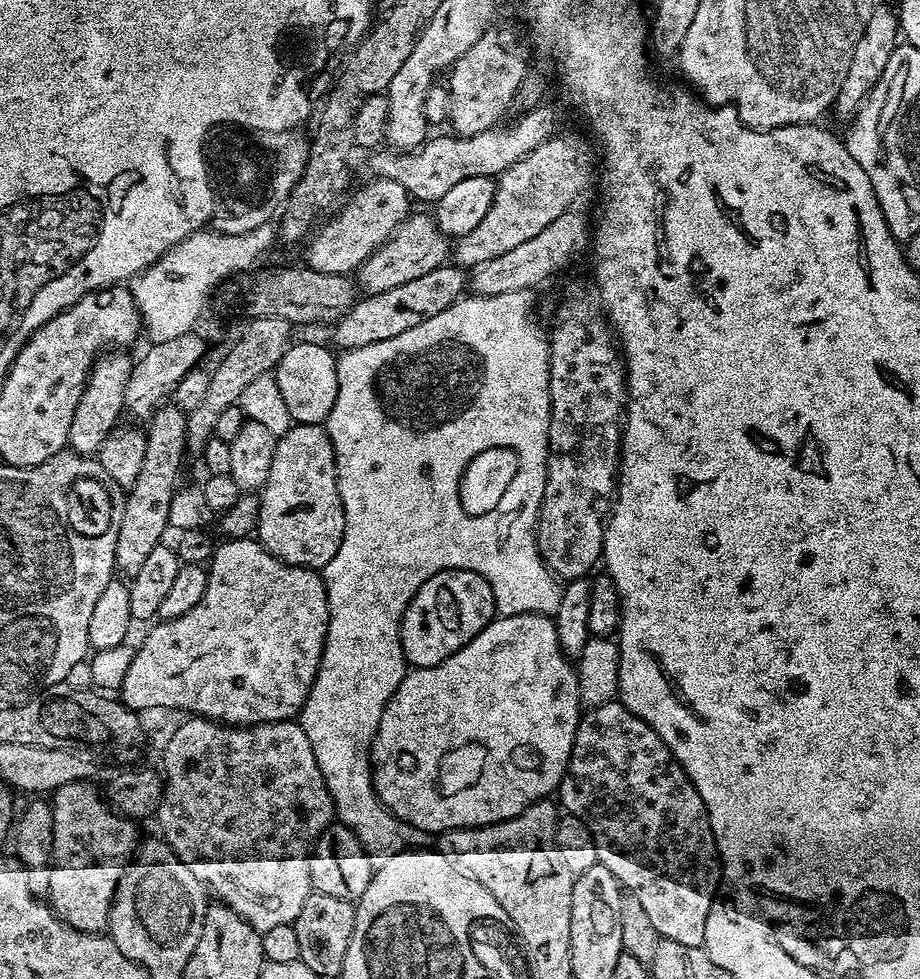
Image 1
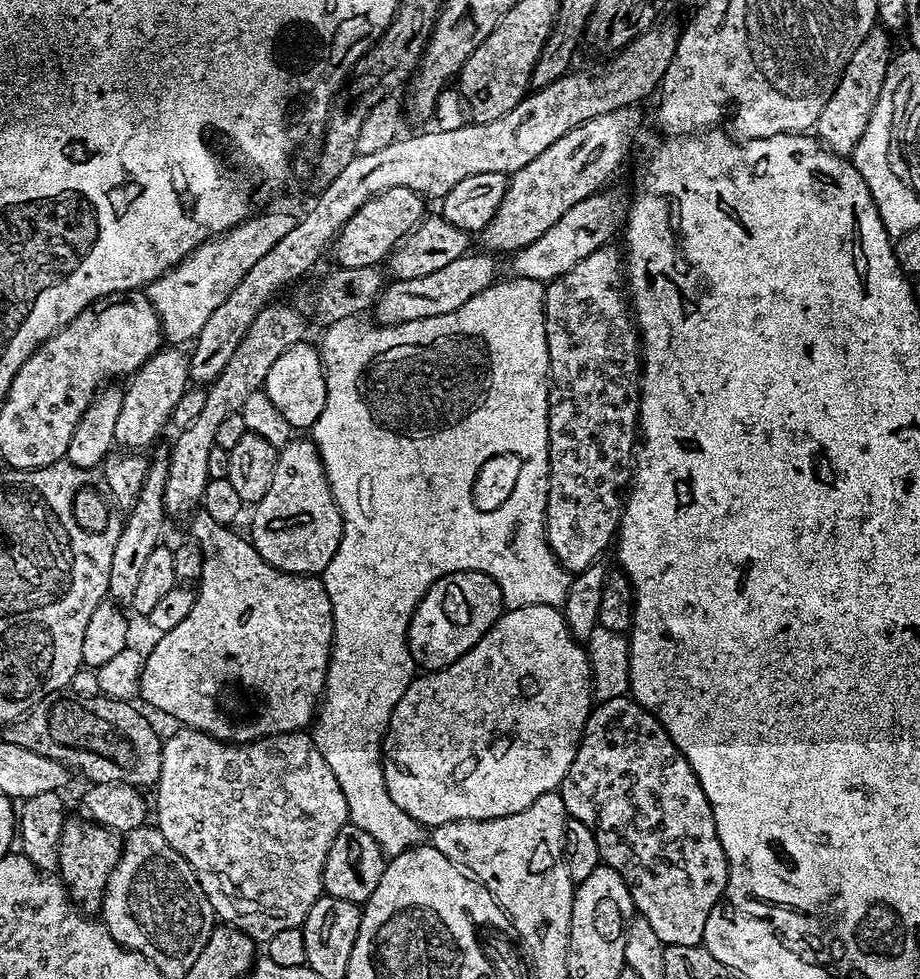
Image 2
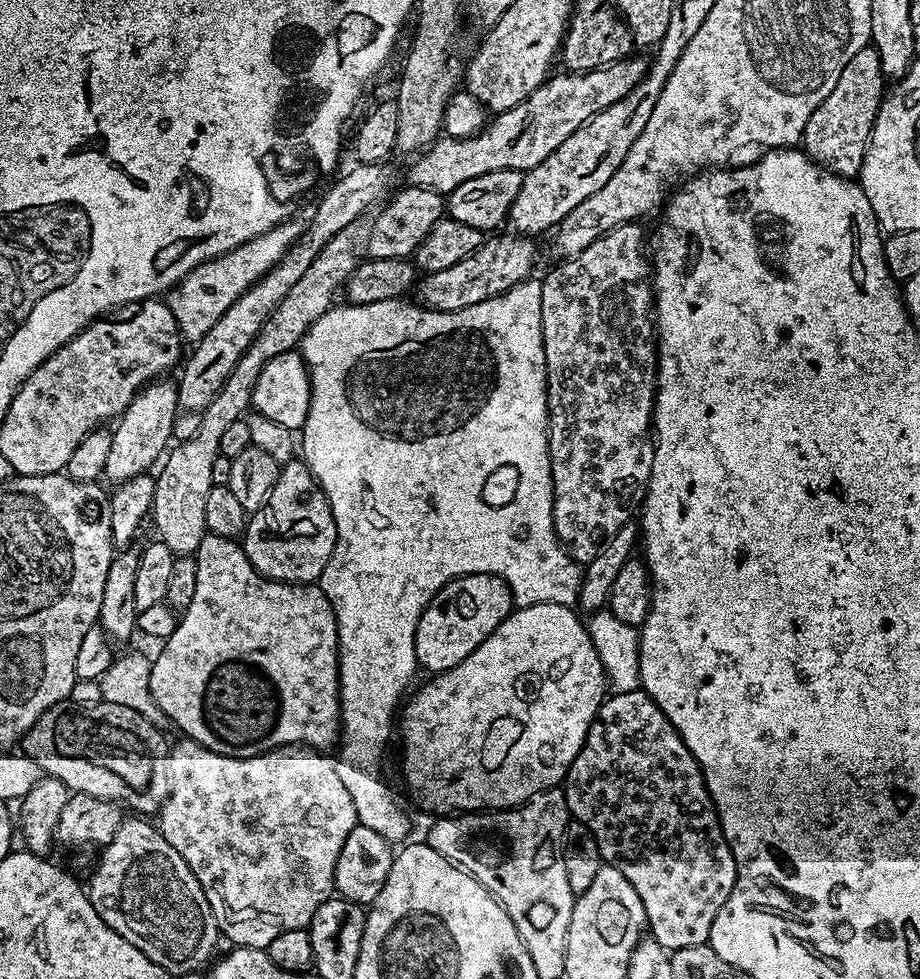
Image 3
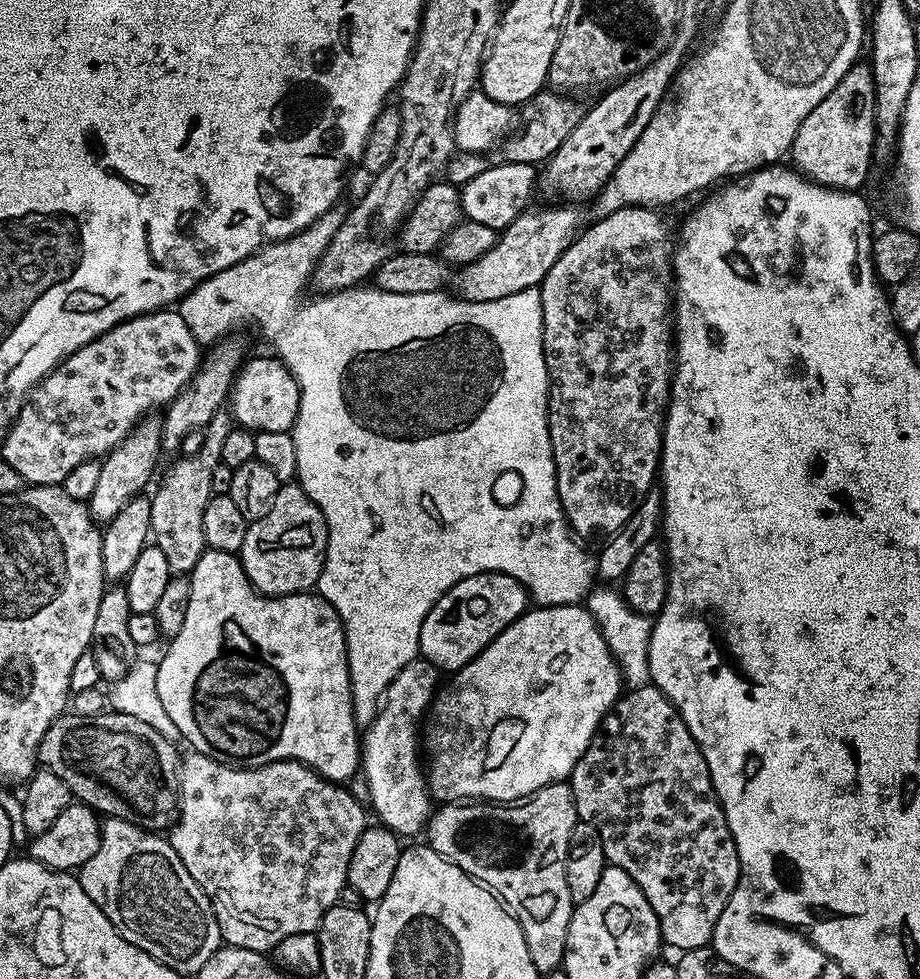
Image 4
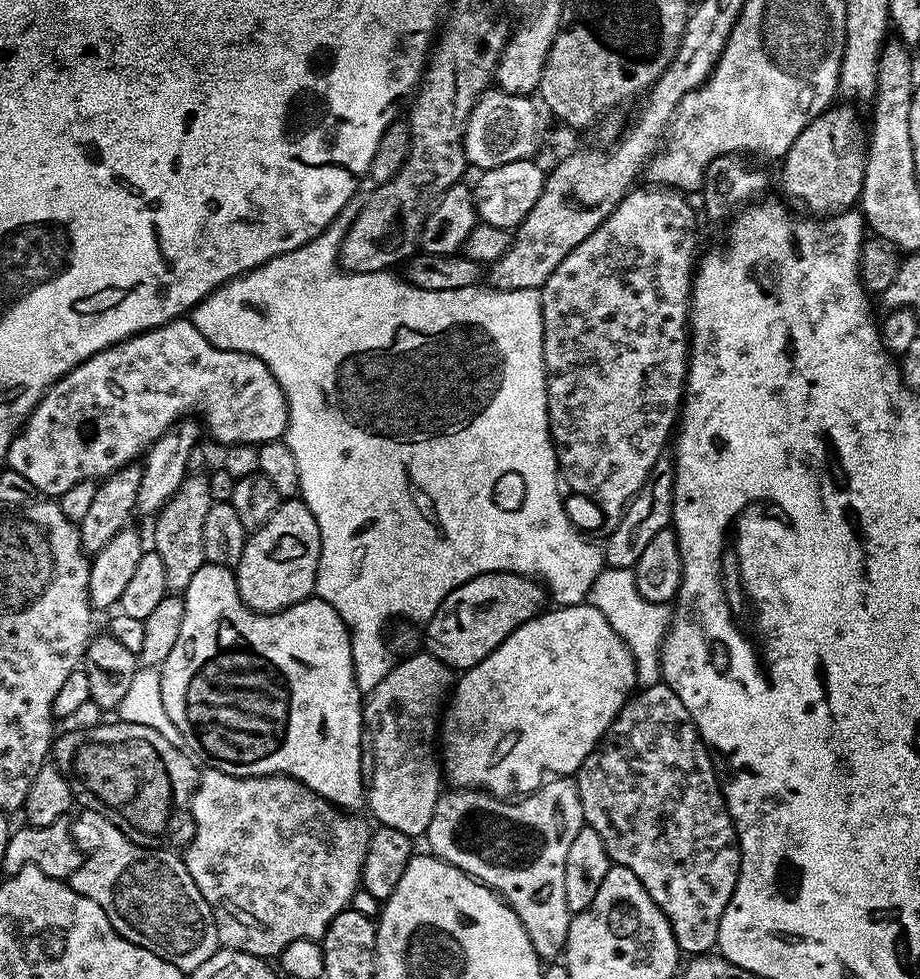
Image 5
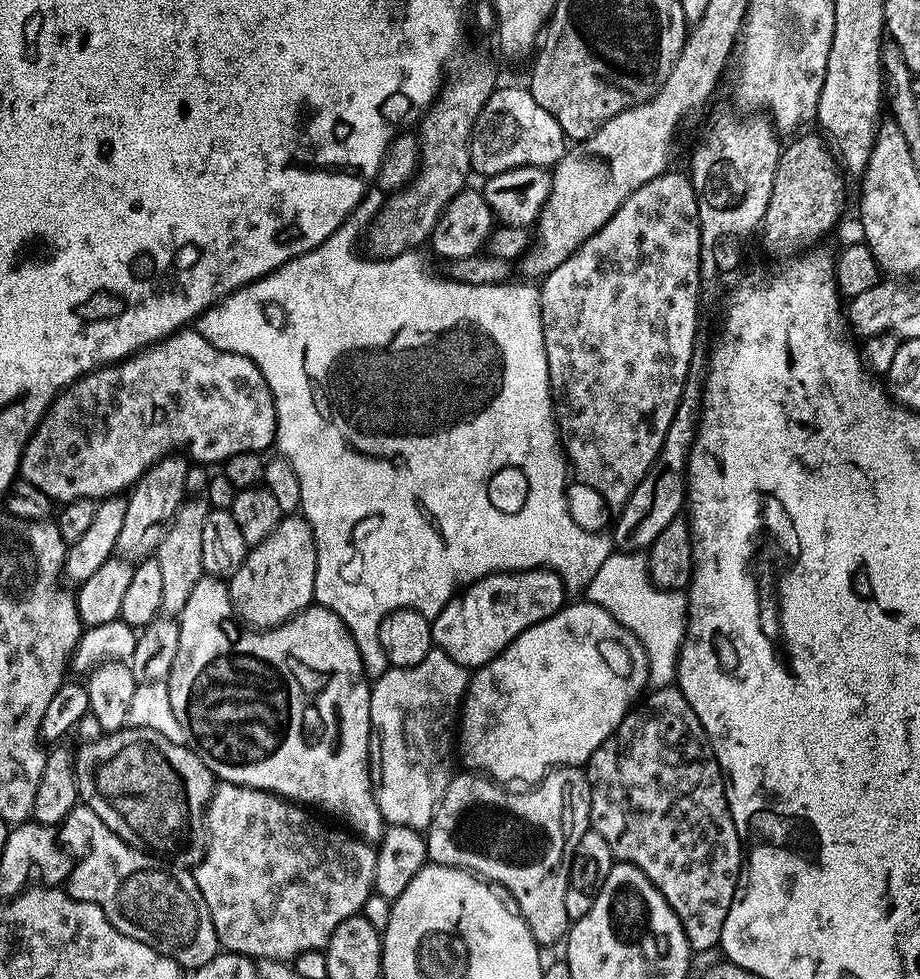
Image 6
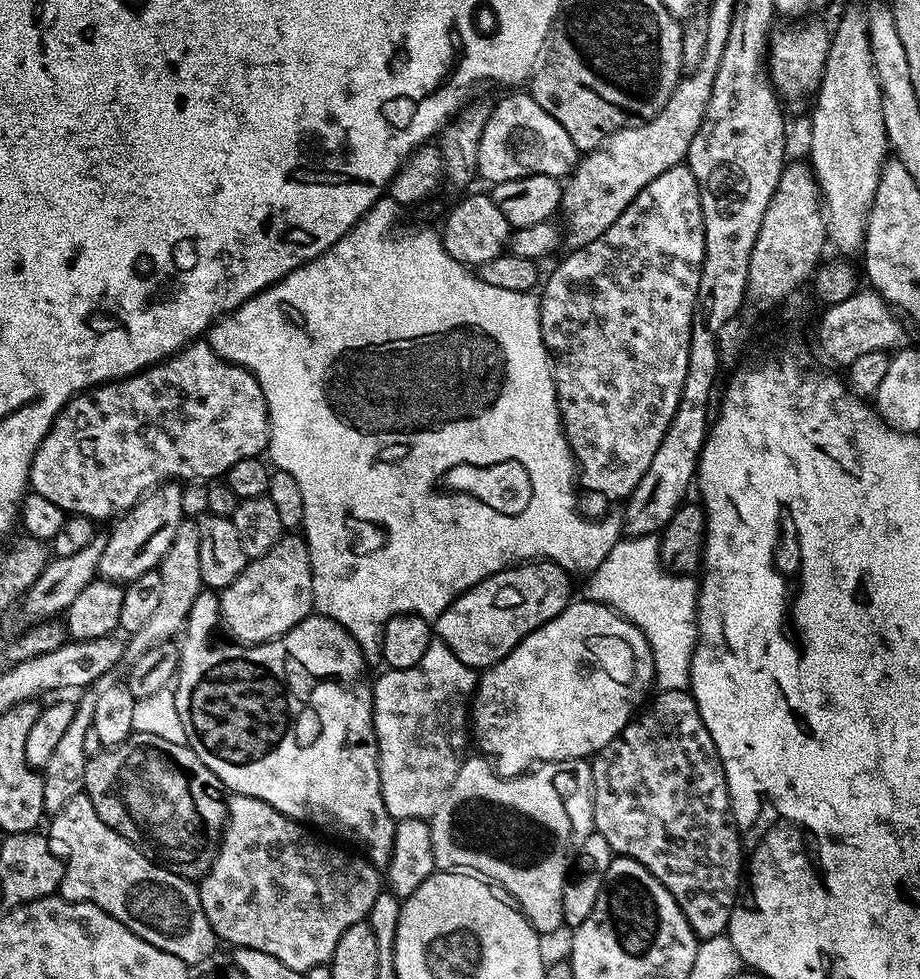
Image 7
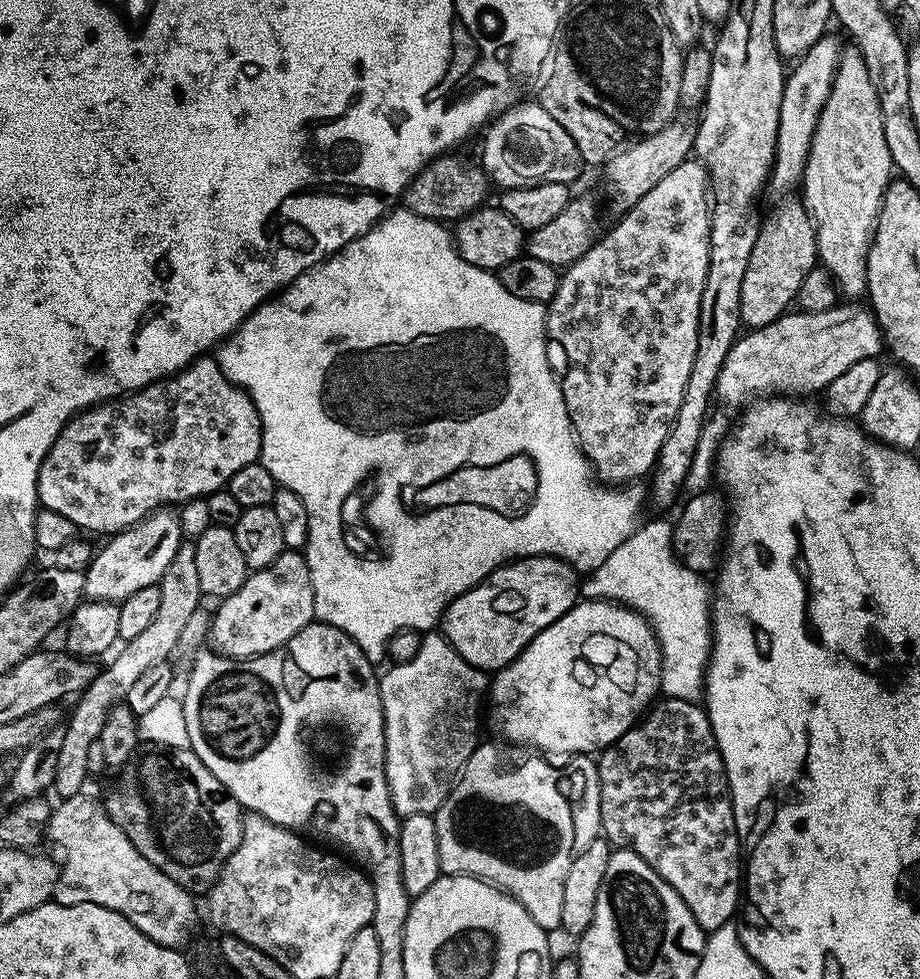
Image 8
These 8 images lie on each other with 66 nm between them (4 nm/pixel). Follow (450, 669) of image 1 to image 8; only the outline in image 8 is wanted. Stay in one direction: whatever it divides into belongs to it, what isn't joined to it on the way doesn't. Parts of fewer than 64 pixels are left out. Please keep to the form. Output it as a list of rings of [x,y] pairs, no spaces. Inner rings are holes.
[[[581,599],[562,618],[558,618],[546,630],[538,633],[530,643],[510,662],[505,668],[500,669],[491,677],[490,687],[486,697],[486,720],[492,723],[492,728],[504,740],[512,744],[521,744],[524,748],[541,748],[541,753],[572,752],[568,754],[599,754],[608,748],[626,730],[630,730],[649,711],[650,705],[657,699],[660,692],[660,644],[656,640],[647,620],[640,613],[630,607],[615,603],[611,600],[586,600]]]

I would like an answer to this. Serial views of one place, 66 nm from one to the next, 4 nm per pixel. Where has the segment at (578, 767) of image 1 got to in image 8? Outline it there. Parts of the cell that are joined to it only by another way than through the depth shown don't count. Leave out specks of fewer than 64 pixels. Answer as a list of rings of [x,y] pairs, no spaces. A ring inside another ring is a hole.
[[[664,698],[653,703],[643,719],[630,730],[626,730],[626,734],[622,734],[622,738],[618,738],[599,753],[596,769],[600,779],[600,827],[608,843],[616,848],[629,848],[640,855],[676,891],[678,898],[682,898],[682,902],[686,902],[690,914],[694,914],[694,918],[704,928],[705,933],[718,930],[724,924],[733,923],[742,904],[742,841],[734,822],[732,795],[728,793],[728,779],[722,762],[722,754],[716,745],[707,711],[699,703],[690,700]]]

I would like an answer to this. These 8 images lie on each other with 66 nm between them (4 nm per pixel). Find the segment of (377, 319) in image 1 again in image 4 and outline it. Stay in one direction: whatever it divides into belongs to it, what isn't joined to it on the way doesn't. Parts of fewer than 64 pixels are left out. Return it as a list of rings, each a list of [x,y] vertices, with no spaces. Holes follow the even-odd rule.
[[[533,207],[516,216],[514,222],[510,222],[510,226],[497,235],[494,246],[486,254],[482,254],[482,258],[478,258],[478,262],[465,264],[455,273],[454,288],[456,284],[457,290],[455,289],[455,291],[458,293],[459,299],[470,302],[490,302],[494,298],[507,298],[510,294],[518,294],[518,290],[539,288],[540,283],[546,278],[546,274],[550,274],[550,266],[554,266],[554,262],[558,262],[558,258],[562,258],[564,251],[571,246],[572,241],[581,231],[580,212],[576,209],[579,207],[570,207],[574,208],[534,209],[535,207]]]

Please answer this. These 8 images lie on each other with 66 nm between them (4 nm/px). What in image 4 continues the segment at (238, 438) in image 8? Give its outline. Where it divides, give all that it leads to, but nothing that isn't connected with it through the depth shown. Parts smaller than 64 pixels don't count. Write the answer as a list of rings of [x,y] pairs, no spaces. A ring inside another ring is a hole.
[[[179,310],[147,312],[141,316],[135,316],[130,320],[123,320],[121,324],[114,326],[106,334],[94,338],[89,344],[82,346],[77,352],[70,354],[65,360],[60,361],[60,365],[50,375],[45,376],[29,392],[28,398],[22,406],[22,410],[16,415],[16,421],[12,423],[12,429],[6,434],[6,438],[2,442],[2,448],[4,448],[4,452],[2,452],[3,460],[10,466],[14,466],[14,470],[18,470],[18,474],[22,474],[25,485],[63,485],[66,474],[70,474],[70,470],[74,470],[74,466],[95,461],[97,458],[104,458],[112,449],[118,447],[127,436],[131,435],[132,429],[141,422],[145,414],[155,413],[152,412],[155,408],[161,407],[160,409],[163,409],[165,406],[171,404],[180,395],[181,390],[191,382],[192,375],[200,367],[201,359],[202,346],[196,341],[194,334],[190,334],[190,326],[186,326],[186,322],[182,322],[182,314]],[[256,356],[253,360],[251,357],[236,373],[230,393],[230,415],[239,427],[255,433],[287,432],[298,418],[300,387],[294,374],[279,358],[268,356]]]

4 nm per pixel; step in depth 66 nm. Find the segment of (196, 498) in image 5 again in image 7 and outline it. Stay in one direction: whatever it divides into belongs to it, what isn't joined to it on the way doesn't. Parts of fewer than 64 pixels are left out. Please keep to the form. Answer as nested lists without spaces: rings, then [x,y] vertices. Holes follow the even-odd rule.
[[[186,518],[178,526],[178,534],[174,534],[174,542],[170,542],[170,550],[166,550],[166,558],[162,558],[158,569],[162,578],[162,595],[154,614],[142,626],[142,630],[131,633],[124,646],[124,660],[133,662],[146,654],[148,650],[164,641],[171,641],[183,633],[188,623],[188,615],[204,588],[202,582],[202,562],[198,562],[198,546],[200,545],[200,525],[195,519]]]

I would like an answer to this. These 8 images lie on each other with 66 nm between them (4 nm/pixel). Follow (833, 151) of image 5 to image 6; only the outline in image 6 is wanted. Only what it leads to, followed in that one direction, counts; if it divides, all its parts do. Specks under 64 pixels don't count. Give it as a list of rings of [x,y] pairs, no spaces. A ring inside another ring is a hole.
[[[797,135],[792,145],[785,147],[778,158],[778,170],[774,170],[774,186],[770,190],[770,202],[766,206],[762,233],[764,248],[776,258],[791,258],[805,250],[811,249],[815,240],[820,240],[840,220],[840,211],[844,208],[844,179],[835,155],[819,135]]]

